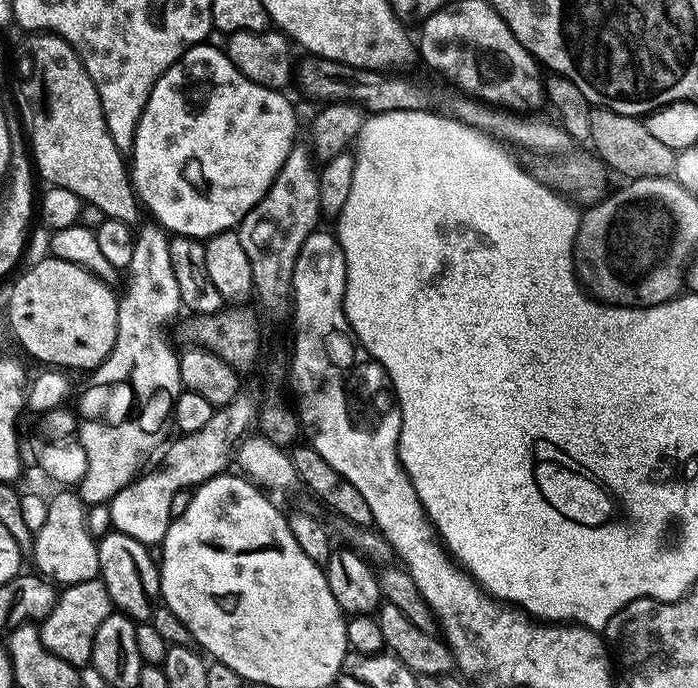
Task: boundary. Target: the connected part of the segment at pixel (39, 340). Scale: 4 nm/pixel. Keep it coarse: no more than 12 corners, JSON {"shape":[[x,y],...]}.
{"shape":[[51,254],[11,285],[16,340],[95,370],[118,334],[113,289]]}

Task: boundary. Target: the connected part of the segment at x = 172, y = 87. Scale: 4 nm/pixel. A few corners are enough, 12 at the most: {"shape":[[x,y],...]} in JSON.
{"shape":[[212,42],[158,78],[130,149],[151,219],[239,226],[297,147],[283,91]]}

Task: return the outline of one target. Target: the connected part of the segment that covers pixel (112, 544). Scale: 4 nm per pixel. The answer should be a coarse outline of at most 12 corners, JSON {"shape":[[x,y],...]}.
{"shape":[[100,536],[99,579],[113,605],[151,621],[161,595],[149,545]]}

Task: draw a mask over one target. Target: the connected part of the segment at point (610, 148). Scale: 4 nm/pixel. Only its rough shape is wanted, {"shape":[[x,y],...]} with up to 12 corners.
{"shape":[[593,107],[590,147],[628,180],[671,176],[677,154],[643,119]]}

